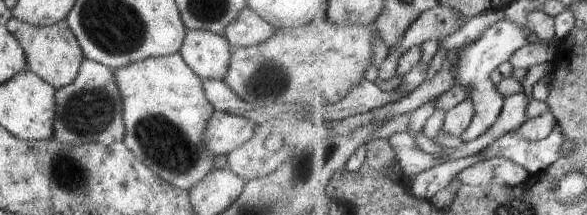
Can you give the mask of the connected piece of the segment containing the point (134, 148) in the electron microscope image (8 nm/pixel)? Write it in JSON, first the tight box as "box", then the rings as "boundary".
{"box":[113,52,217,190],"boundary":[[[179,52],[171,53],[163,56],[147,57],[143,60],[138,60],[126,65],[114,68],[113,78],[116,82],[118,91],[121,93],[122,106],[122,121],[124,126],[124,133],[122,145],[128,148],[137,160],[140,160],[153,174],[156,174],[161,180],[167,181],[170,185],[187,190],[192,187],[201,177],[204,177],[210,170],[214,169],[213,159],[217,156],[210,153],[201,143],[201,133],[207,124],[210,114],[214,111],[210,102],[205,98],[202,79],[200,79],[187,65],[184,63]]]}

